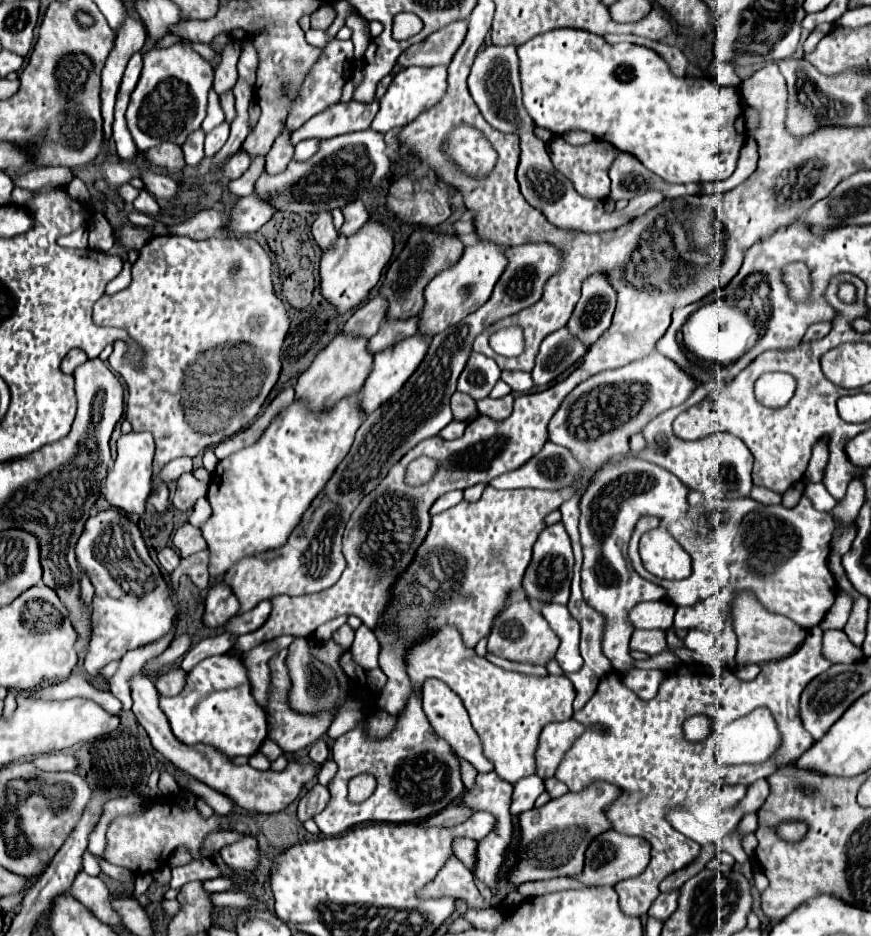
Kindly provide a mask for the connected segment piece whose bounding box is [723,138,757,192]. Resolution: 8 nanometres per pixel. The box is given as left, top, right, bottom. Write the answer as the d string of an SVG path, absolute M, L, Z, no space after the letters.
M747 138L745 140L745 148L741 150L741 156L739 156L739 162L737 162L737 170L731 174L731 178L723 180L723 186L725 186L725 192L735 188L737 184L745 182L757 168L757 144L753 138Z

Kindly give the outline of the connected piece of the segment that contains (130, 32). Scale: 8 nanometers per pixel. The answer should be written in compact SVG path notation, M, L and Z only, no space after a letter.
M127 18L125 24L121 26L115 46L105 62L103 74L101 74L101 114L103 114L103 136L105 142L111 138L111 124L113 124L113 106L115 106L115 96L121 84L123 70L131 58L131 54L139 52L145 44L145 28L141 26L139 20Z

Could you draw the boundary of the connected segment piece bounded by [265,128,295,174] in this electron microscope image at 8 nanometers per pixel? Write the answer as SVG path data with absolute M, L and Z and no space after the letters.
M283 128L283 132L277 136L273 148L271 148L269 154L265 156L265 160L267 160L267 168L265 168L265 170L267 170L269 174L279 172L279 170L285 170L285 166L291 162L293 152L295 152L295 146L291 144L289 136L291 136L289 128Z

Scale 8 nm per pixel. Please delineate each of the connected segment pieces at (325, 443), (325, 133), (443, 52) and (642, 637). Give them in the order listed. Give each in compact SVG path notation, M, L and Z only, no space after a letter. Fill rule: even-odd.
M357 394L321 414L313 414L303 402L293 402L253 446L217 464L207 492L213 514L201 526L209 550L209 574L213 578L223 576L247 556L277 550L287 542L305 510L347 456L363 420Z
M389 74L377 92L377 98L365 106L359 102L347 102L347 104L335 104L329 106L327 110L315 114L309 122L305 122L305 126L301 126L299 130L293 132L293 144L297 144L299 140L305 138L333 138L333 136L341 136L347 132L359 132L359 130L367 130L371 126L371 120L375 118L379 110L379 100L383 94L387 92L387 84L391 82L393 74ZM383 88L383 90L381 90Z
M467 20L453 22L433 32L423 42L413 44L409 50L405 50L391 72L395 72L397 76L403 68L409 66L449 66L451 58L463 44L465 34L467 34Z
M635 630L631 636L631 650L639 650L649 656L667 650L665 630Z

